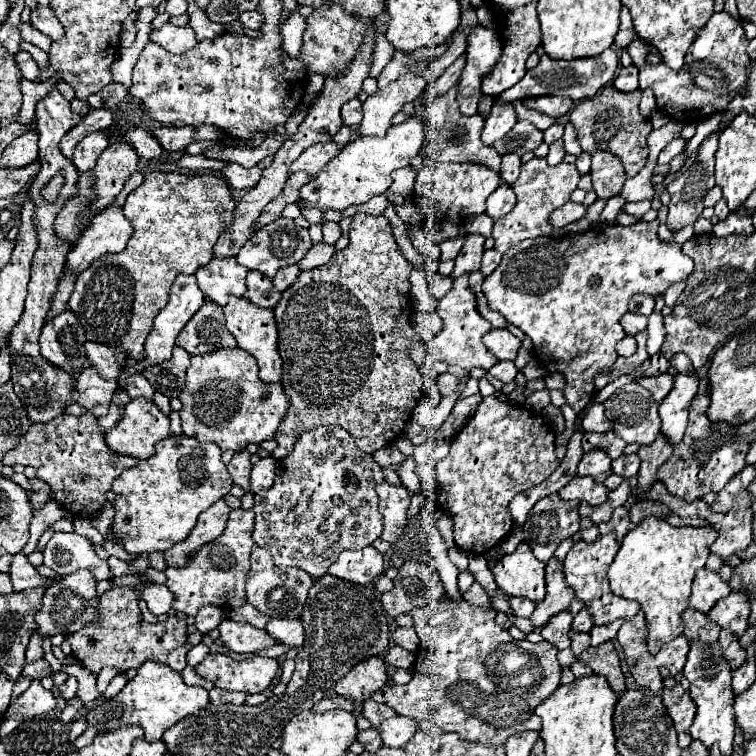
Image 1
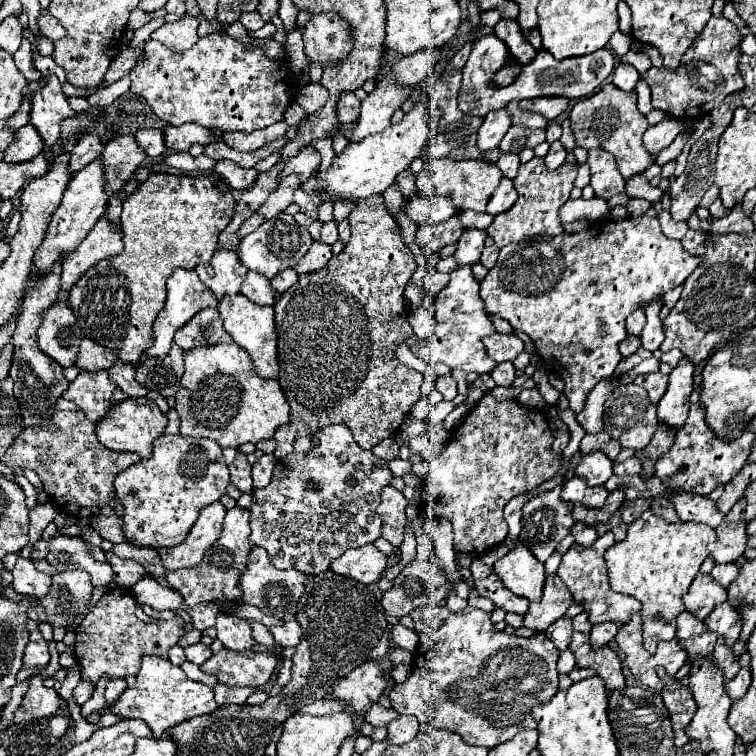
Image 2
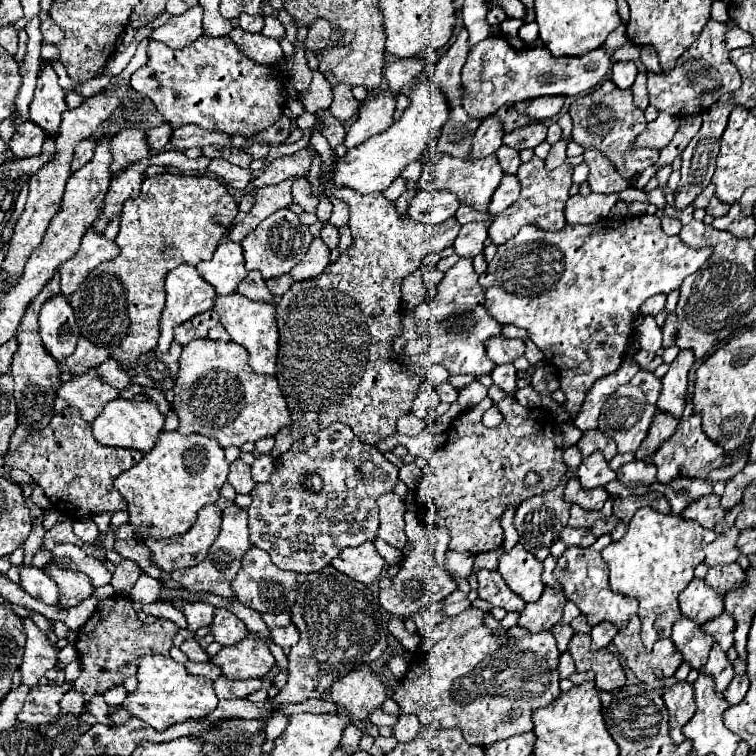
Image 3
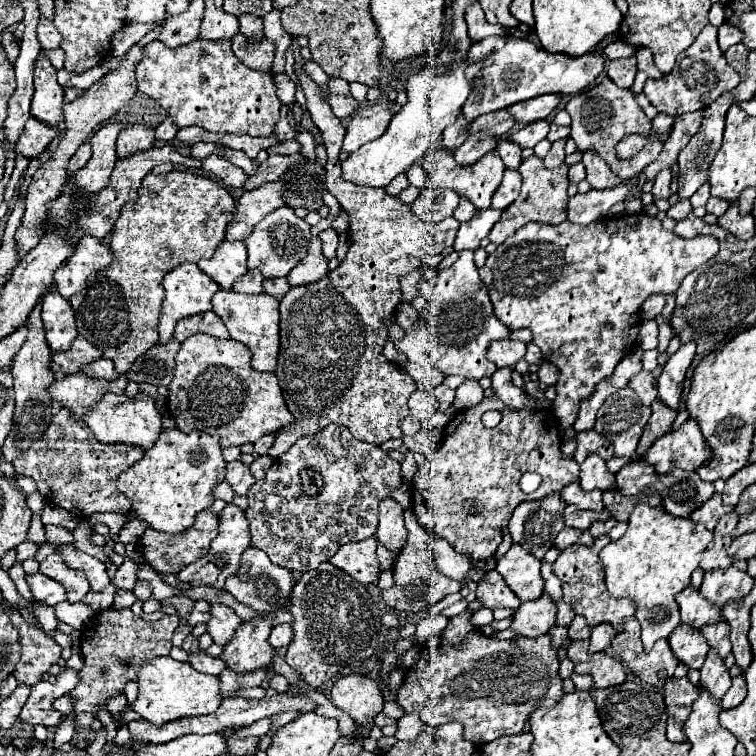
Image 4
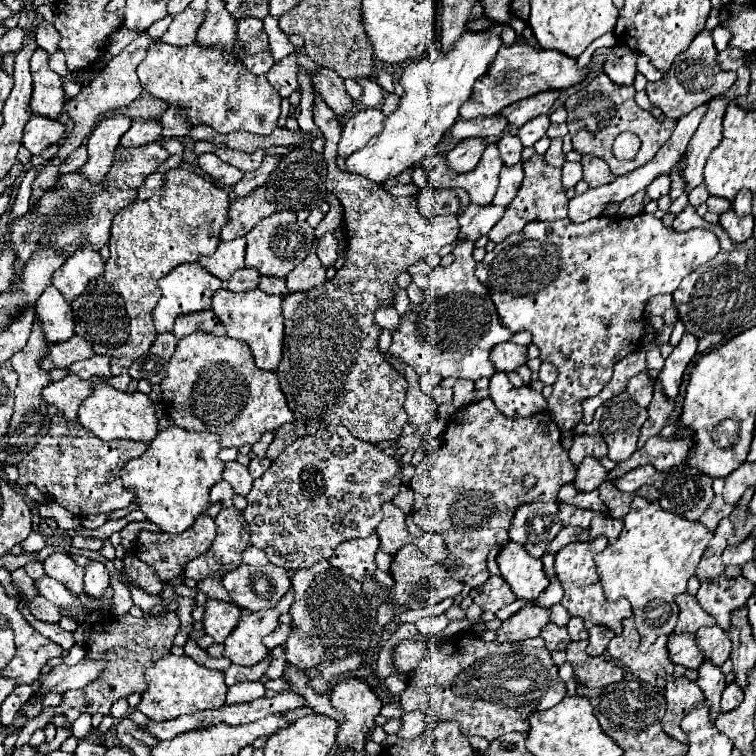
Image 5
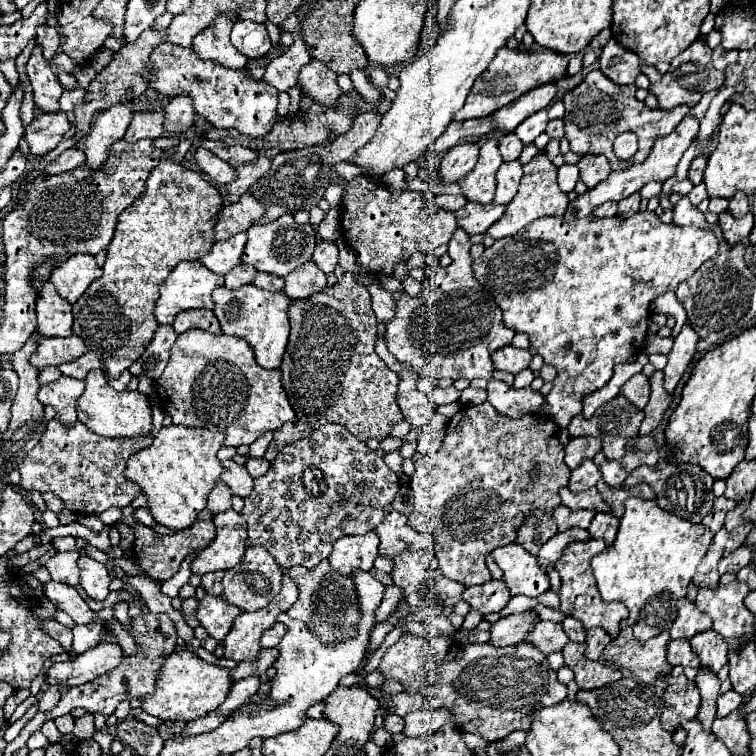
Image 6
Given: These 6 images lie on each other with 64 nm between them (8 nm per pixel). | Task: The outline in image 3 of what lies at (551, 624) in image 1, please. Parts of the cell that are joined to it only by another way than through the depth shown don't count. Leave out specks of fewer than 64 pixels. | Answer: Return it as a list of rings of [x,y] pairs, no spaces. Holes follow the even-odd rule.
[[[558,622],[556,626],[552,626],[552,634],[554,634],[556,642],[558,642],[558,650],[560,652],[566,652],[566,646],[568,646],[572,634],[574,634],[572,632],[572,626],[570,624],[564,624],[564,622]]]

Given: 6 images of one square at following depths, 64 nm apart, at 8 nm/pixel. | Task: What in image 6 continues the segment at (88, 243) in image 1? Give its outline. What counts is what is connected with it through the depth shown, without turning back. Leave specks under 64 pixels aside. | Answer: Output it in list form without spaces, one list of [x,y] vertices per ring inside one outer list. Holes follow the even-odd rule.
[[[74,254],[68,262],[62,262],[54,268],[50,282],[56,286],[58,294],[74,304],[86,288],[102,276],[102,268],[96,264],[96,258],[90,254]]]

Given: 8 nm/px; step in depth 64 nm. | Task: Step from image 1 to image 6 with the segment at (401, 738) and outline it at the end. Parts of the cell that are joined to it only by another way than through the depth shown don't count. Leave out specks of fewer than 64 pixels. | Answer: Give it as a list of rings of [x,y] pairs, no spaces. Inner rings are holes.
[[[442,708],[442,710],[416,710],[410,712],[404,718],[404,730],[402,734],[406,736],[424,736],[430,732],[436,732],[438,728],[442,728],[444,724],[454,724],[454,716],[450,714],[450,710]]]

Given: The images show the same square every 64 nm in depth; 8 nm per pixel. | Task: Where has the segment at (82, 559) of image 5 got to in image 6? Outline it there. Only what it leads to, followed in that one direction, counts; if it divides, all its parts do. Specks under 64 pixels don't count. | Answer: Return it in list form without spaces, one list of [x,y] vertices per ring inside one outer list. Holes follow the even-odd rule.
[[[80,556],[78,566],[82,570],[82,588],[86,594],[94,600],[104,600],[108,596],[108,586],[110,586],[110,574],[106,566],[90,556]]]

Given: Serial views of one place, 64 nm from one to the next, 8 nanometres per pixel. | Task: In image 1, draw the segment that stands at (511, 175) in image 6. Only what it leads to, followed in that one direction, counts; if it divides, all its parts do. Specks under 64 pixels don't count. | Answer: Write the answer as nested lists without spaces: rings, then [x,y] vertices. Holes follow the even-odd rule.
[[[504,182],[500,184],[500,188],[496,192],[492,192],[486,200],[486,214],[492,216],[494,220],[504,218],[508,212],[512,212],[512,208],[516,206],[516,194],[514,190]]]

